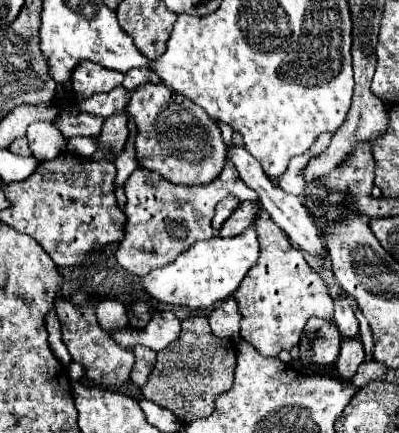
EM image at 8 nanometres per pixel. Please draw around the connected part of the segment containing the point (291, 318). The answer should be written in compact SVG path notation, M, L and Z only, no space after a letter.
M262 207L252 227L260 241L258 267L252 267L252 273L244 277L240 289L236 289L232 297L242 315L242 339L254 345L262 355L276 357L280 351L290 351L300 343L300 335L310 317L332 321L334 299L322 277L306 263L302 253L288 241L286 233L272 221L272 217L268 217L268 213L264 213Z

